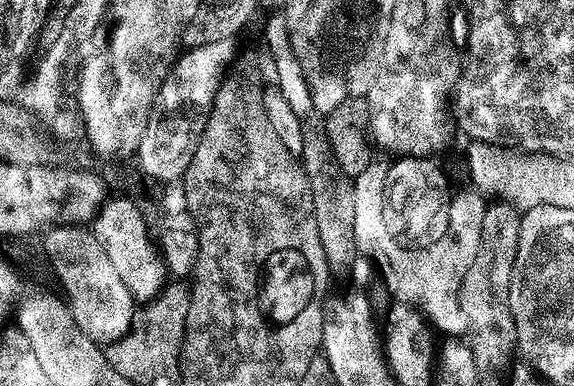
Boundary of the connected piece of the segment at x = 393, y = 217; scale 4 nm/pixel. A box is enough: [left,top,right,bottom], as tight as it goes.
[382,155,454,249]

